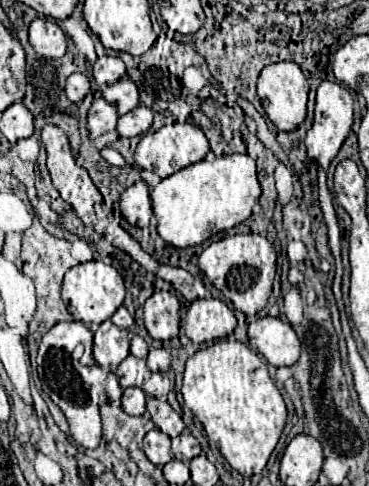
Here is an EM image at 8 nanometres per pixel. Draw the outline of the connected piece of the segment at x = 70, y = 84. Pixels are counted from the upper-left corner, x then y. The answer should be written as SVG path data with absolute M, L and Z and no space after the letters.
M72 74L66 80L66 96L70 102L82 102L90 94L90 80L86 74Z

